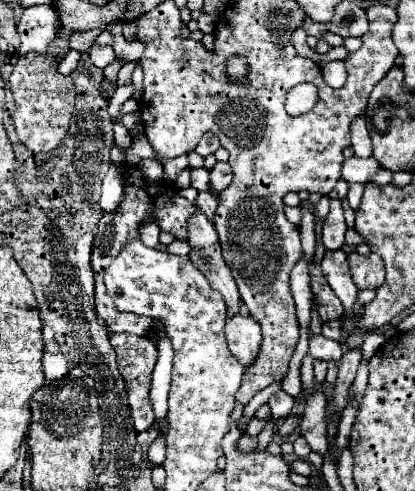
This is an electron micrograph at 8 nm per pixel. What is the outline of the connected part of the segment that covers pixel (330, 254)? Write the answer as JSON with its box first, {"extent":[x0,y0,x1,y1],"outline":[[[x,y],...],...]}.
{"extent":[321,251,359,331],"outline":[[[325,251],[325,257],[321,261],[321,269],[323,269],[323,275],[325,275],[329,287],[341,299],[345,311],[342,318],[343,327],[347,331],[351,331],[352,308],[359,289],[357,289],[357,285],[353,285],[347,255],[343,251]]]}

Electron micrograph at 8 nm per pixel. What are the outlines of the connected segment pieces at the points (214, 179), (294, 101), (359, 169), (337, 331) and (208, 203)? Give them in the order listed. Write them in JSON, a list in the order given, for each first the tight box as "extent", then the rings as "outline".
[{"extent":[209,163,233,193],"outline":[[[217,163],[209,171],[209,175],[211,175],[211,189],[213,189],[213,193],[221,193],[231,183],[231,177],[233,177],[229,163]]]},{"extent":[287,83,317,115],"outline":[[[299,83],[287,95],[287,113],[303,115],[317,103],[317,87],[313,83]]]},{"extent":[341,157,381,185],"outline":[[[351,157],[351,159],[343,161],[341,179],[347,181],[349,185],[351,183],[367,183],[367,179],[373,177],[377,171],[381,171],[381,165],[373,157],[367,157],[367,159]]]},{"extent":[323,321,341,339],"outline":[[[329,321],[329,323],[323,323],[323,337],[327,339],[339,339],[341,335],[341,321]]]},{"extent":[195,191,217,219],"outline":[[[207,191],[207,193],[199,193],[195,205],[199,205],[199,209],[201,209],[209,219],[213,219],[215,209],[217,209],[217,197],[215,197],[213,193],[209,193],[209,191]]]}]

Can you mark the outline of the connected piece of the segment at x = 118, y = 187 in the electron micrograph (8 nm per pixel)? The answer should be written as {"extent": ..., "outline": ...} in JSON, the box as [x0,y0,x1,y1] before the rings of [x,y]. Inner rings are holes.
{"extent":[99,163,123,213],"outline":[[[113,163],[103,179],[99,205],[101,205],[103,213],[117,213],[121,201],[123,201],[123,177],[121,177],[119,165]]]}

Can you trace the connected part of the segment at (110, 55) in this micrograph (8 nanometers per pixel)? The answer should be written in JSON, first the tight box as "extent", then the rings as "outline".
{"extent":[89,45,115,69],"outline":[[[93,45],[93,47],[91,47],[91,53],[89,53],[89,59],[93,61],[95,67],[105,69],[105,67],[107,67],[109,63],[113,63],[113,59],[115,59],[113,47],[99,47],[99,45]]]}

